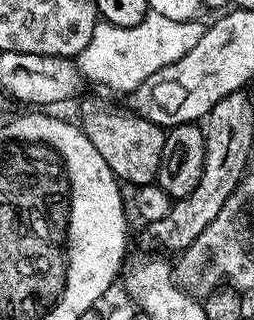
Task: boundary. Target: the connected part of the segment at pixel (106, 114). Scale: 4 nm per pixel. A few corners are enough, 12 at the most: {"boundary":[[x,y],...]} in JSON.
{"boundary":[[82,100],[78,123],[124,185],[156,183],[167,132]]}

